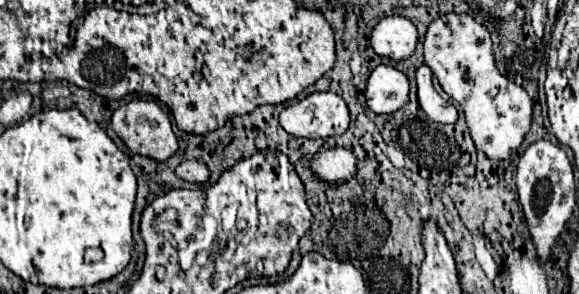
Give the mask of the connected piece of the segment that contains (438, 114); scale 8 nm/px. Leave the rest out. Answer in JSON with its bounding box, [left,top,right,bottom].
[416,64,458,124]

